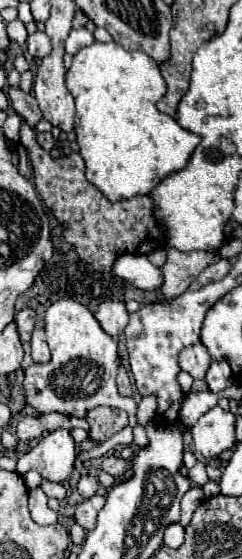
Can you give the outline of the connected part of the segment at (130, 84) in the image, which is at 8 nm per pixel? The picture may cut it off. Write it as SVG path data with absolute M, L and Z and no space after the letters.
M93 42L91 46L81 48L73 56L73 64L67 70L67 88L75 98L75 134L79 154L87 164L87 180L95 184L111 202L149 194L167 174L177 172L187 164L191 152L201 140L197 134L181 128L175 118L155 108L157 100L161 100L167 90L165 80L155 60L139 50L127 52L115 42Z

